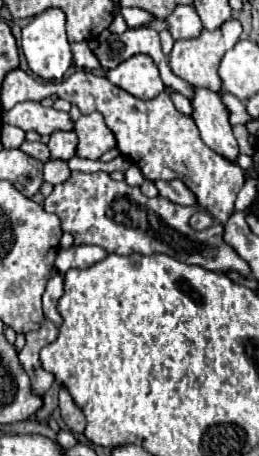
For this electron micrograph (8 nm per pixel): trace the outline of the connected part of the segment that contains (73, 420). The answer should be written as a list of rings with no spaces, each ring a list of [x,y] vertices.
[[[61,388],[59,392],[59,410],[61,410],[61,418],[63,422],[75,432],[75,434],[81,434],[85,430],[85,414],[75,406],[71,394]]]

